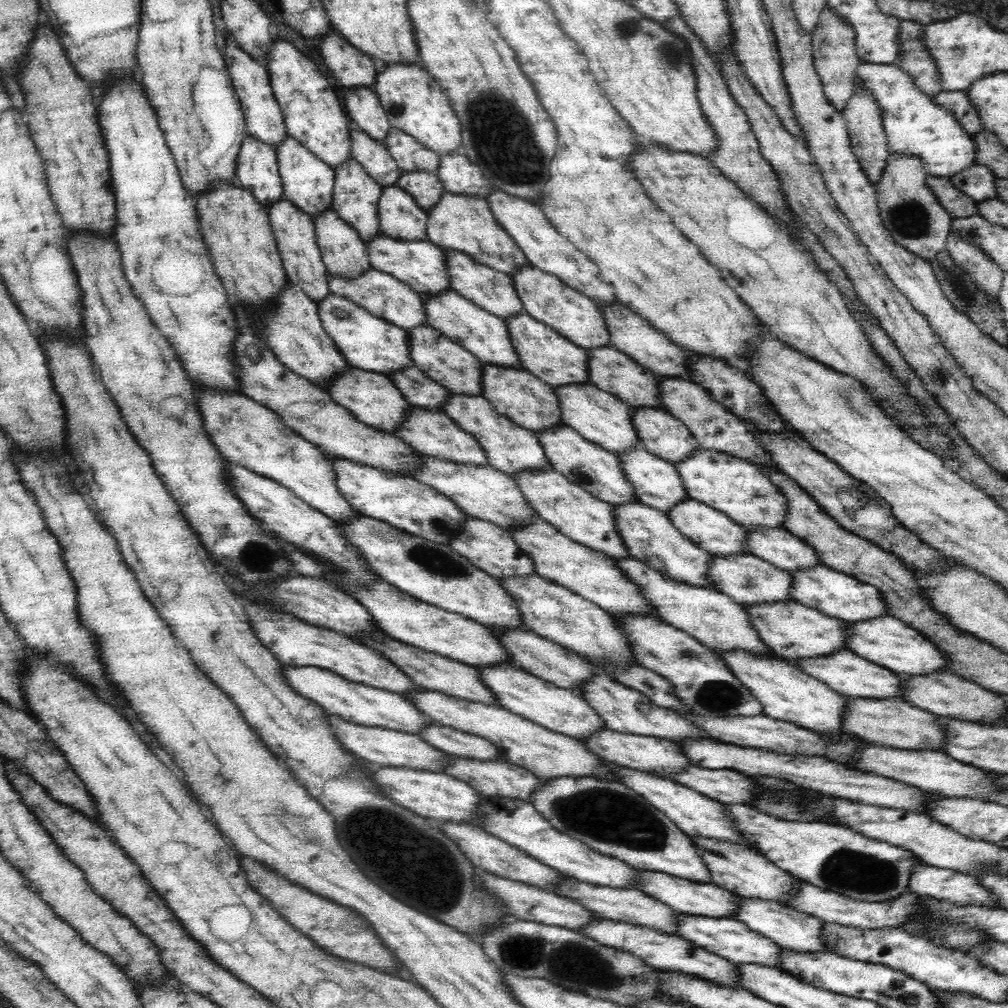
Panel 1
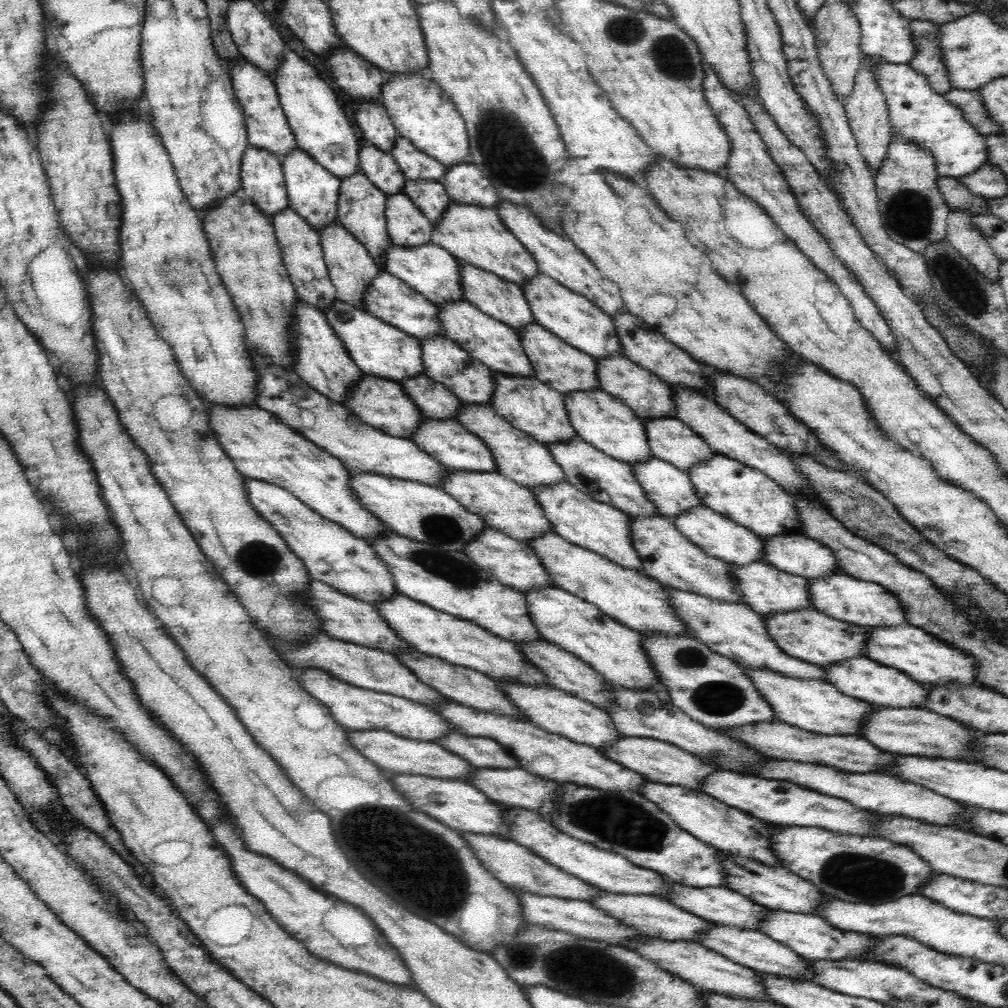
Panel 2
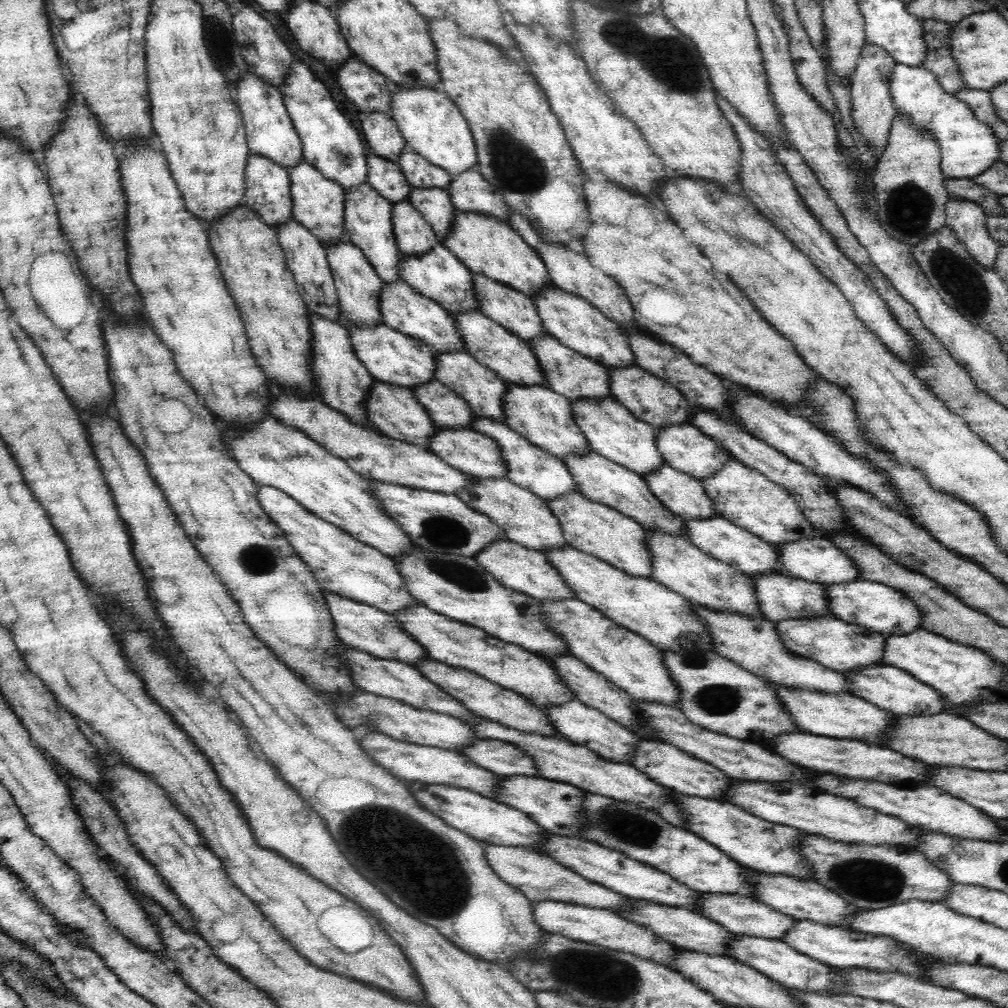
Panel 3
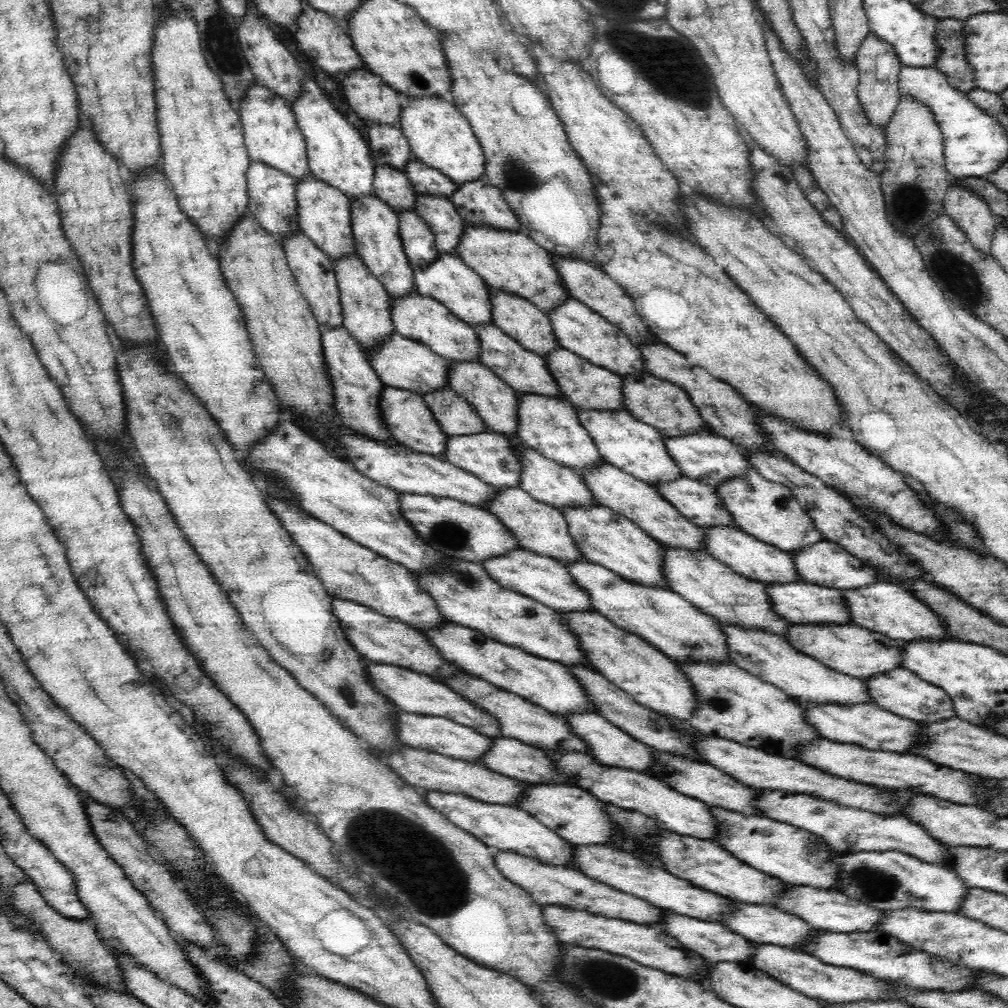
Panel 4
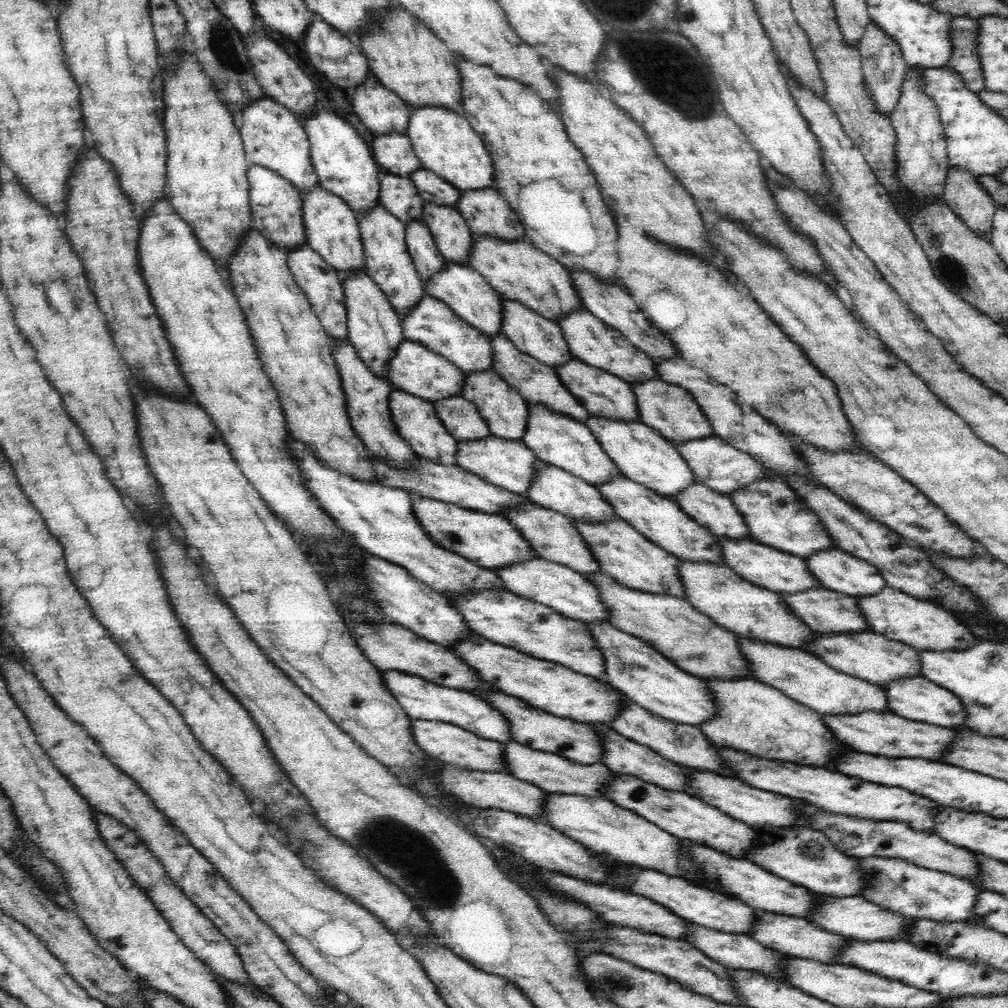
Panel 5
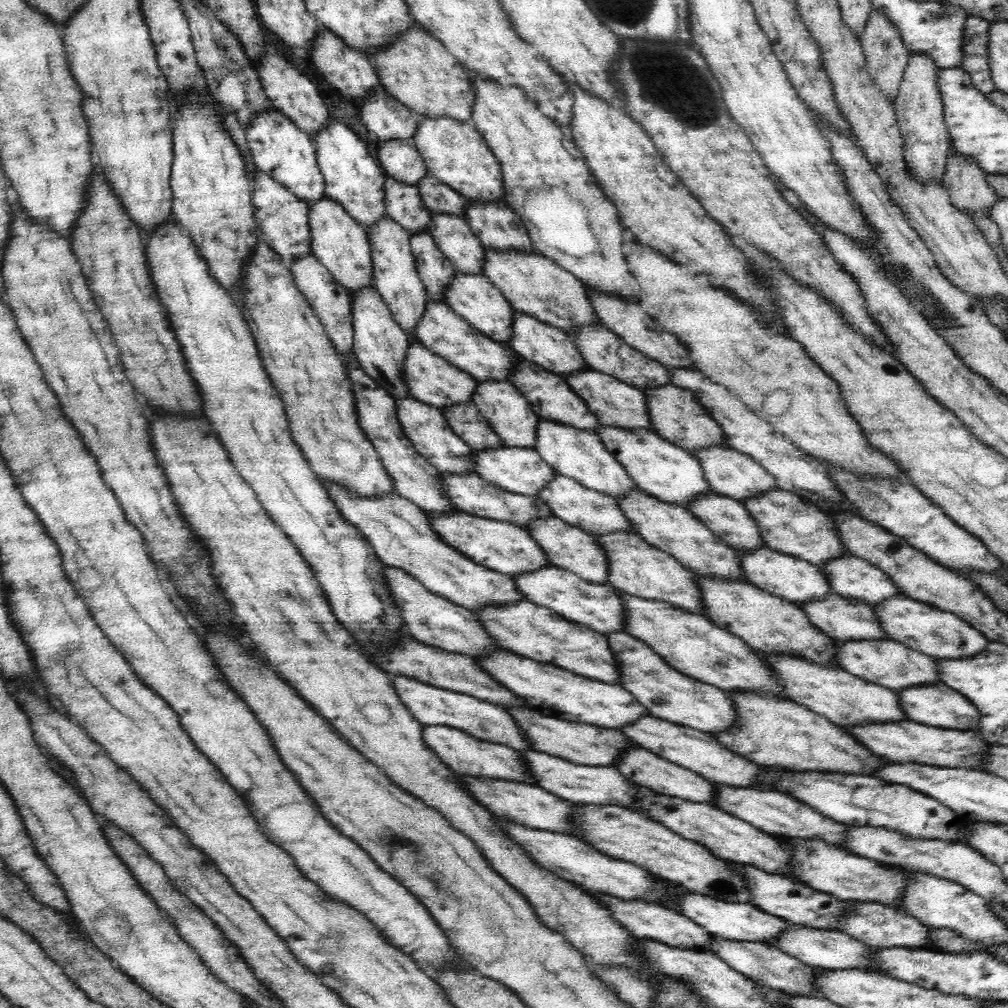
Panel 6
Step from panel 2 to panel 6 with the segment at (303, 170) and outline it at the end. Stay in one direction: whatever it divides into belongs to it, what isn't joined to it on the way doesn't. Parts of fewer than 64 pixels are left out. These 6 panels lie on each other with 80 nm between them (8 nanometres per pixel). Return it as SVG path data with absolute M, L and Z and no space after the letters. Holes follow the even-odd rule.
M324 197L309 207L311 252L322 263L348 293L360 294L368 288L376 288L372 262L372 251L367 231L361 227L338 203Z

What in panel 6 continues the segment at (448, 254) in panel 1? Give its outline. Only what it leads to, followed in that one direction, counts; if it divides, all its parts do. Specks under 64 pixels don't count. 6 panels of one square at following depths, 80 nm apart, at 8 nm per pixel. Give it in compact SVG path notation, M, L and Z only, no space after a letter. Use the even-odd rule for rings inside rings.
M515 312L514 327L512 331L512 351L516 352L520 358L534 363L544 370L552 371L556 375L560 375L564 380L574 373L589 368L584 361L584 357L580 355L580 349L576 345L575 337L567 335L564 331L560 331L556 327L548 326L542 322L536 321L526 314Z

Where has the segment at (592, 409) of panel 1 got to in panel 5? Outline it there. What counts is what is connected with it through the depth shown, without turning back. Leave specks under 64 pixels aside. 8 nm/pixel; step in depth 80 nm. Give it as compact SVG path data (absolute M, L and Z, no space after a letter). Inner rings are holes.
M590 418L585 424L604 452L616 463L626 478L659 494L672 499L695 482L691 466L682 458L677 447L660 433L643 423L611 422L604 418Z

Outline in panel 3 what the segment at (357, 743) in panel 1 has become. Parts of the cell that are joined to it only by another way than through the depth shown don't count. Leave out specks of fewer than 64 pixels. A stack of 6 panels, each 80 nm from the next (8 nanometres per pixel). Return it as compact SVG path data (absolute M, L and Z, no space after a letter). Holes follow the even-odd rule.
M368 733L359 735L361 747L366 754L380 763L394 777L405 783L417 782L428 786L446 786L457 790L470 790L485 798L497 801L502 790L502 778L478 767L463 754L440 748L418 746L409 742L398 742L384 733Z

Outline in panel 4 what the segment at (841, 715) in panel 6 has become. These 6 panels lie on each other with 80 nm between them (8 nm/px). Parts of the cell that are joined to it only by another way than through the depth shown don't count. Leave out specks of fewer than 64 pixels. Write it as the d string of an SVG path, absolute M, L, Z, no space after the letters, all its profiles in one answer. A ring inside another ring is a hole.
M722 625L731 662L764 682L769 682L784 691L789 697L813 705L859 705L874 703L869 695L866 681L836 672L818 659L796 650L790 643L762 629Z

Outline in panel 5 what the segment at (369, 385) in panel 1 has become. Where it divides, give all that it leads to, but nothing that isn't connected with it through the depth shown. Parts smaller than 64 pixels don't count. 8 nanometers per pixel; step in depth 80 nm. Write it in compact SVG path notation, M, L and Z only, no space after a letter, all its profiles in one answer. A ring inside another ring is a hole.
M398 389L391 392L389 407L392 411L392 421L396 424L399 435L420 458L428 459L428 461L442 466L458 466L459 441L446 430L446 426L440 421L440 416L431 402Z

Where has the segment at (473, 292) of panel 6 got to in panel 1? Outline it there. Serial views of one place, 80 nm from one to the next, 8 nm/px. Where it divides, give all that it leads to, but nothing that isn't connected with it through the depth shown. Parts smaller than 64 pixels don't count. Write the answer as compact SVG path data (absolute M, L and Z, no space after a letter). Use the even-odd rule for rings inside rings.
M382 232L372 239L367 247L367 255L371 268L391 274L399 282L410 286L424 298L438 298L446 292L452 292L452 277L445 259L445 251L432 241L404 242L400 239L387 237Z

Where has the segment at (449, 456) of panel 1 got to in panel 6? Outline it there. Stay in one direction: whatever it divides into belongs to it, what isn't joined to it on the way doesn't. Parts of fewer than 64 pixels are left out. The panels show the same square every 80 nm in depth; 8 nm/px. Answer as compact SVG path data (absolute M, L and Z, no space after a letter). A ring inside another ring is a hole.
M509 447L474 451L477 474L485 481L505 491L524 496L538 497L551 480L558 475L555 470L539 455L536 449Z

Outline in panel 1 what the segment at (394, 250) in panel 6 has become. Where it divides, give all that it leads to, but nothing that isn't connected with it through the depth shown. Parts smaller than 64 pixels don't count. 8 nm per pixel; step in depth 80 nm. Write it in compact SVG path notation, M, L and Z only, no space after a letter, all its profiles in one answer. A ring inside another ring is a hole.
M352 158L345 165L340 165L335 170L335 185L331 208L342 219L347 222L360 238L368 244L381 232L379 221L379 200L383 188L364 171L362 165Z

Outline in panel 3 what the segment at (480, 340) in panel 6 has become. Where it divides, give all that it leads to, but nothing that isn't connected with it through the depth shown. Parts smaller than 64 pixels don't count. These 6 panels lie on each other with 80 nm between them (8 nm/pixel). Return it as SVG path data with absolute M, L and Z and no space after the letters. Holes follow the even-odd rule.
M383 284L382 294L380 294L380 313L384 317L384 323L389 328L401 332L402 334L414 337L424 342L436 354L468 354L466 341L463 334L459 332L460 327L443 307L435 301L416 293L408 284Z

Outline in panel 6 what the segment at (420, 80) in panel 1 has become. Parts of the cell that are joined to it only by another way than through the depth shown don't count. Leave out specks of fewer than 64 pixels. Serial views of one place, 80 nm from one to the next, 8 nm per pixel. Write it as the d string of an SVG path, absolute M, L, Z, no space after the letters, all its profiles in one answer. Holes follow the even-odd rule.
M420 118L412 145L423 158L427 174L450 186L467 202L506 204L500 162L474 124L450 118Z

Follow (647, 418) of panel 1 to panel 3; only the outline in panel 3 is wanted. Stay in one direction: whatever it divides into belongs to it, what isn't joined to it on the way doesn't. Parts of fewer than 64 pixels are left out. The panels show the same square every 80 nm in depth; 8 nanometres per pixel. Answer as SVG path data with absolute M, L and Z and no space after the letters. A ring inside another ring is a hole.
M693 425L672 426L672 428L658 430L656 444L668 465L674 470L698 479L700 482L711 477L730 461L737 461L726 447L710 438L707 434L702 434Z

